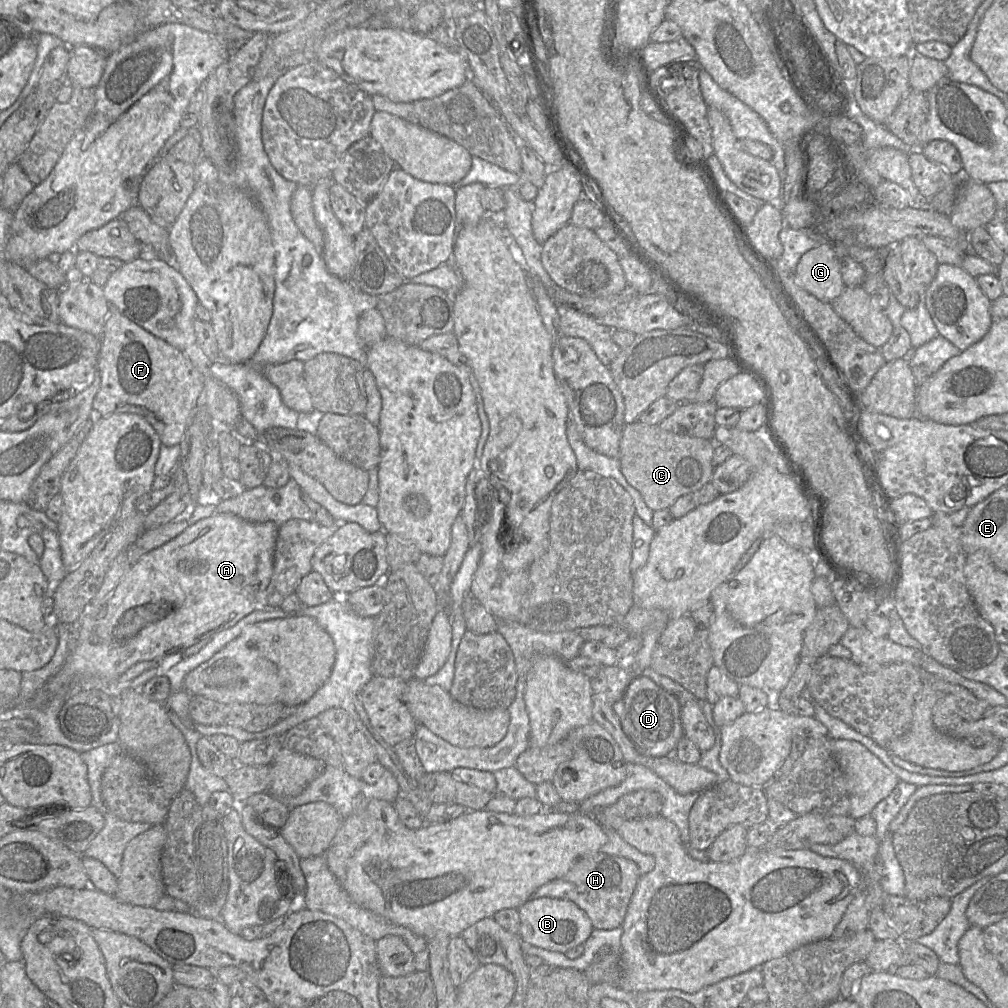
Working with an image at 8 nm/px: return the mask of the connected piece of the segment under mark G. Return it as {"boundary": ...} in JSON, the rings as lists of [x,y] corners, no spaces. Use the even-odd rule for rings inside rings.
{"boundary":[[[826,241],[799,260],[795,282],[822,302],[832,303],[845,290],[841,277],[841,259],[844,249],[836,241]]]}

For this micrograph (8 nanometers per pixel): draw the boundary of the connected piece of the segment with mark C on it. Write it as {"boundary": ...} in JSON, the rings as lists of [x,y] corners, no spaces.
{"boundary":[[[634,422],[625,425],[618,460],[626,481],[635,488],[653,512],[668,509],[678,498],[711,482],[714,442],[663,430],[658,425]]]}

